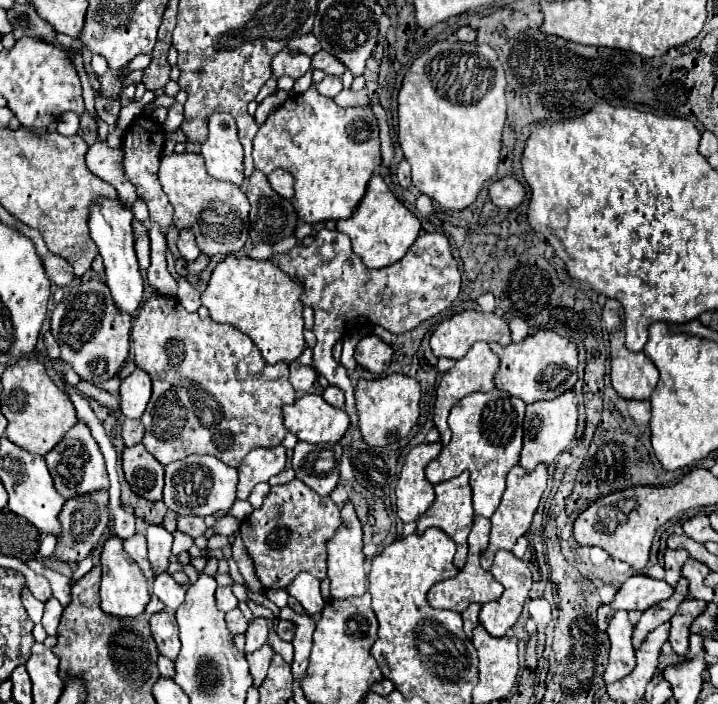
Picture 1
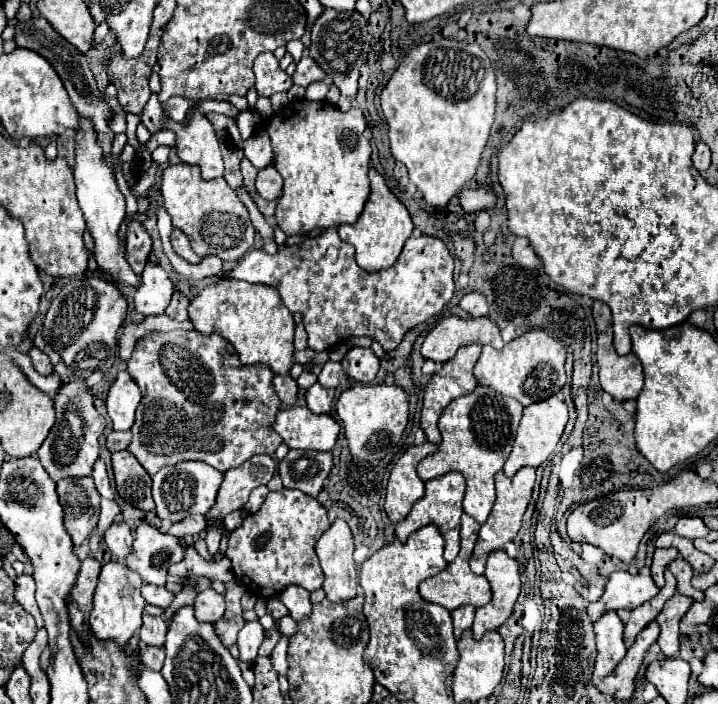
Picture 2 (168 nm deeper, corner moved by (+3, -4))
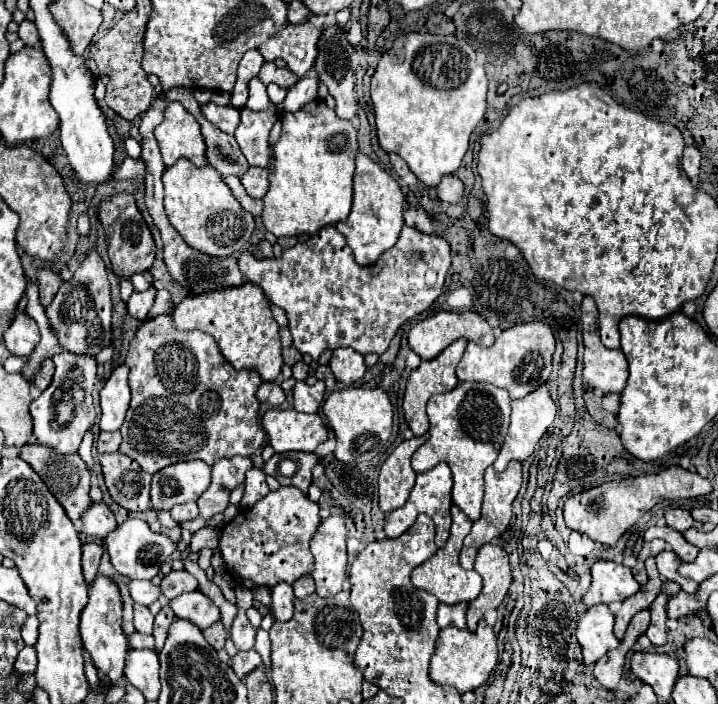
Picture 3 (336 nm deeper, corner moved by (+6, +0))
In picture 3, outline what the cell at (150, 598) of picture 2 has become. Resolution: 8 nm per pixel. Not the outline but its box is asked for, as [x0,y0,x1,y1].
[130,581,162,605]

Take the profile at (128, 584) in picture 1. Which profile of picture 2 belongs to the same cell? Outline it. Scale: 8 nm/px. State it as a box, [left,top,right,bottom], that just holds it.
[89,561,145,647]

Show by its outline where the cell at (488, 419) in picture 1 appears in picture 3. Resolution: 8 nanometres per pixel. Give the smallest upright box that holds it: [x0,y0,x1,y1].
[412,381,510,521]

